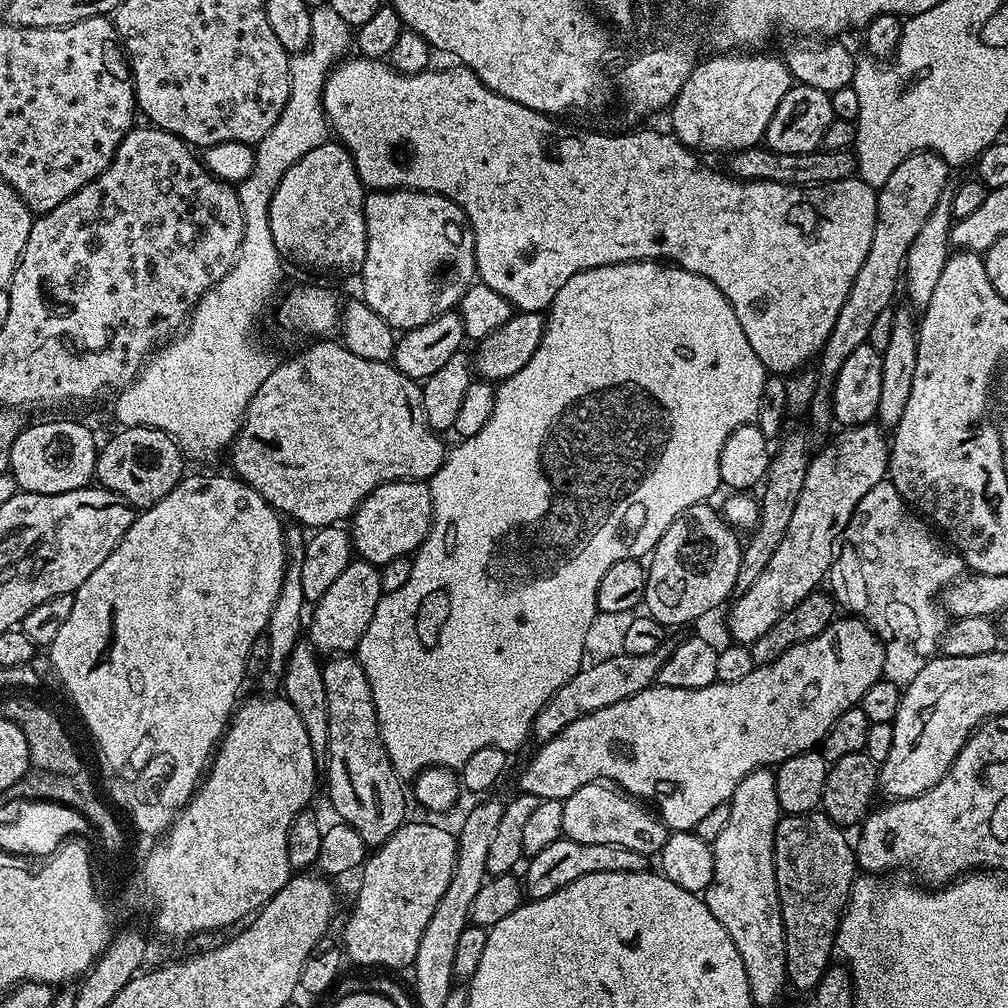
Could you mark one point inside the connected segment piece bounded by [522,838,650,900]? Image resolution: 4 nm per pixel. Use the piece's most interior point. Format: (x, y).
(564, 861)

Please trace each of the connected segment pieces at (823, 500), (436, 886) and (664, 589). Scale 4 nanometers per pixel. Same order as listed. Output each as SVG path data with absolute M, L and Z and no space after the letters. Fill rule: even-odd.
M869 422L840 430L832 444L809 459L806 483L802 485L798 506L794 506L782 543L774 550L766 570L758 574L754 586L750 586L746 594L736 596L727 609L728 632L737 645L751 646L778 622L778 618L782 618L782 614L794 610L798 602L825 583L858 502L862 502L874 486L885 483L889 451L890 440L885 429L879 423Z
M408 820L373 852L360 870L360 886L342 932L344 948L347 956L362 966L409 967L416 959L418 942L434 906L450 886L456 838L436 824Z
M705 502L686 509L684 515L666 529L650 553L643 605L648 608L648 615L660 624L692 624L719 604L727 605L734 593L742 540L712 506Z

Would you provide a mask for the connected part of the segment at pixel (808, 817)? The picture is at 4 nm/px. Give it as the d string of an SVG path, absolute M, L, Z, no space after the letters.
M822 810L781 815L776 827L776 889L780 899L780 913L784 923L786 938L786 962L788 963L788 984L803 994L810 994L827 974L830 961L836 947L836 931L840 917L848 906L848 897L852 894L852 884L858 875L858 865L854 844L844 837L845 829L835 824Z

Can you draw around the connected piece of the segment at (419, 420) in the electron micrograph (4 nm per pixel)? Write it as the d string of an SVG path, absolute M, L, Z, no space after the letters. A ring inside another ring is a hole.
M320 338L309 348L301 350L297 356L292 356L288 361L277 363L276 369L258 386L258 394L250 402L244 415L244 423L240 425L240 433L230 445L232 452L232 468L239 479L257 492L258 495L285 517L293 516L297 525L308 530L325 528L331 524L340 524L347 521L355 512L356 507L373 492L379 484L389 484L395 480L423 480L431 481L433 474L442 466L446 455L446 447L439 435L432 431L426 422L426 414L422 406L421 385L406 374L402 374L391 362L371 361L370 358L360 358L344 347L343 343L332 341L332 338Z

